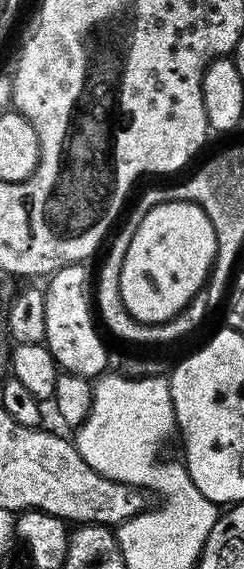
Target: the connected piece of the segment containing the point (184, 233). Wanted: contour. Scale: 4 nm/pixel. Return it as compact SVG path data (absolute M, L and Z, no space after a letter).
M165 201L153 206L127 241L125 262L121 266L119 289L121 302L133 318L142 324L164 324L171 320L208 283L215 262L216 247L213 224L199 204L189 201Z

